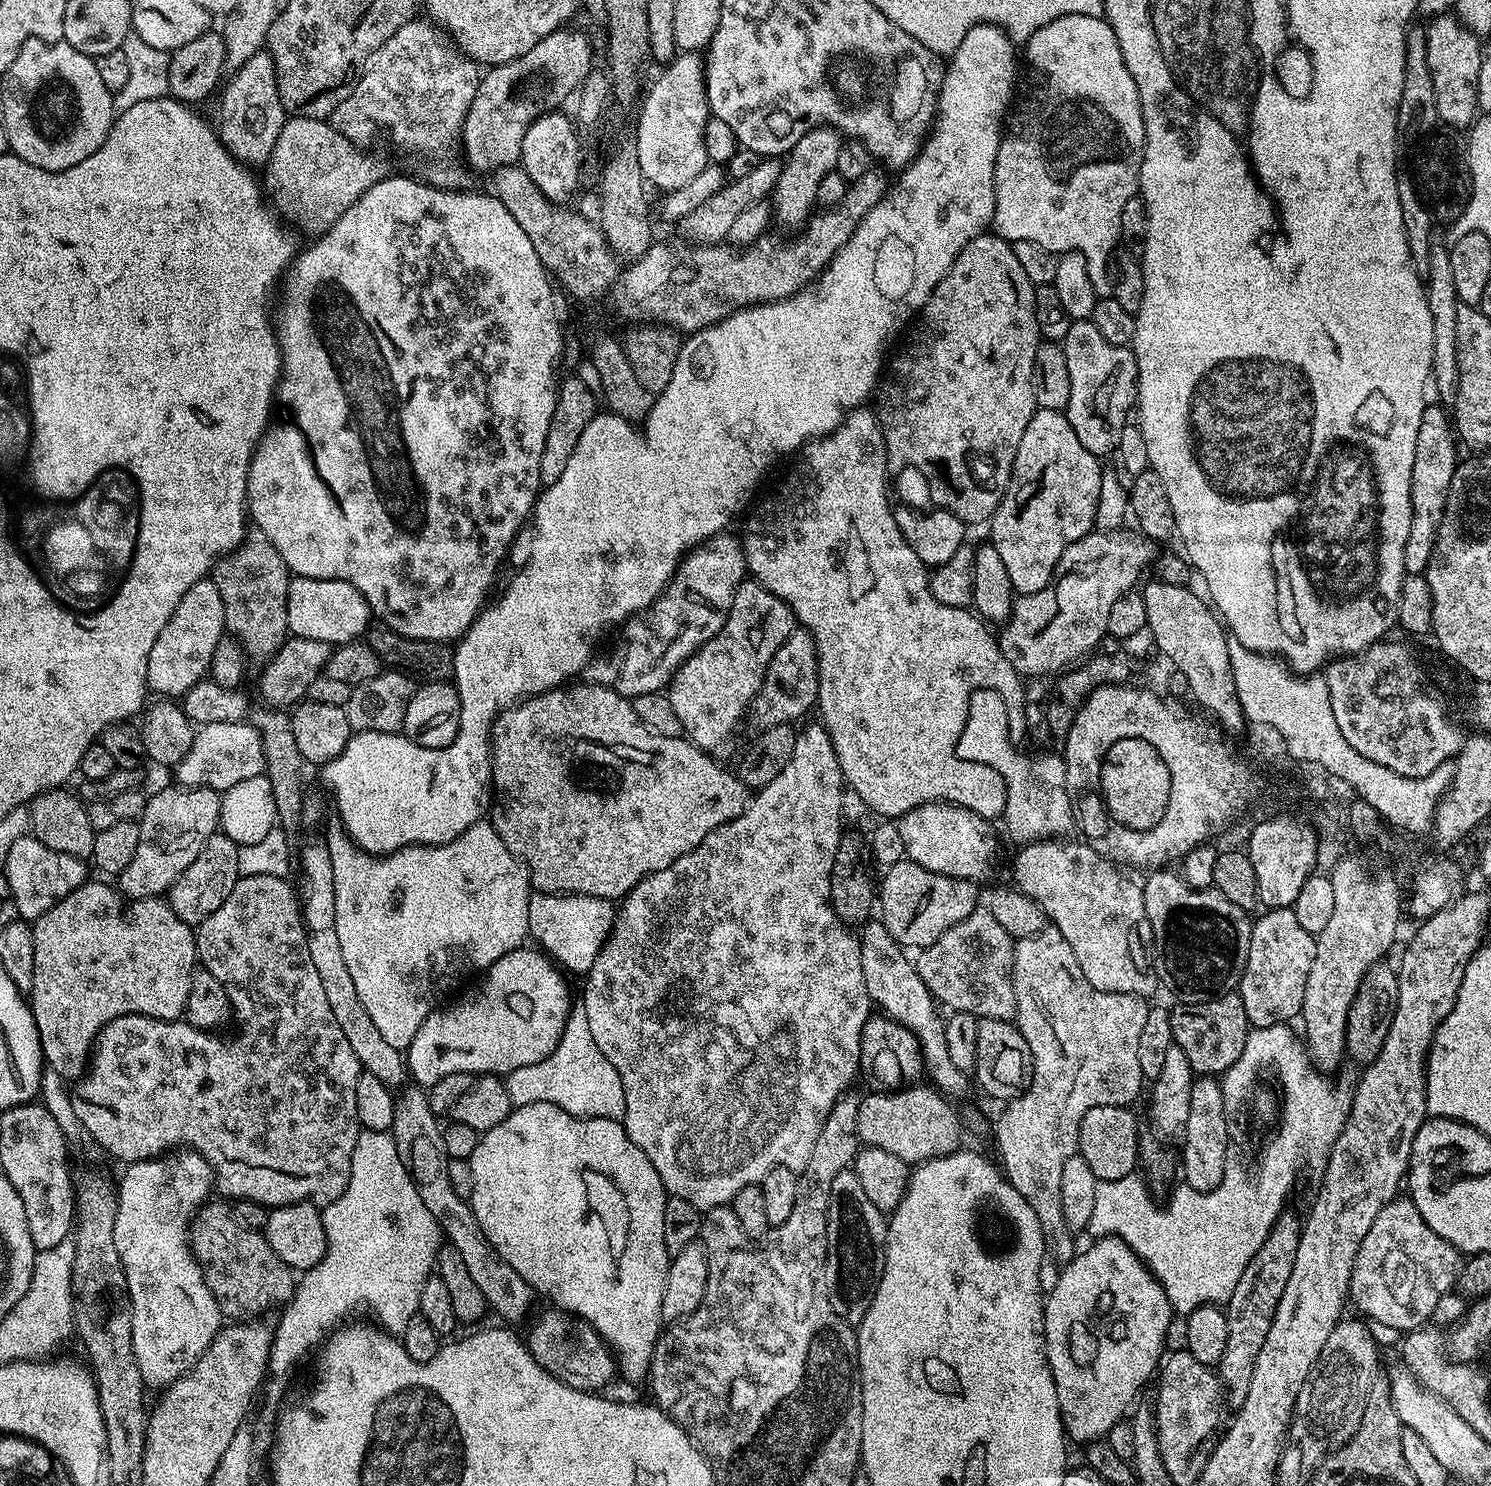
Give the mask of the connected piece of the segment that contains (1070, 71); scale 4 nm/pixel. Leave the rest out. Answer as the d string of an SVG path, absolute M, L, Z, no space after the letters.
M1066 14L1062 18L1054 18L1054 22L1046 22L1029 38L1022 48L1022 64L1028 67L1028 73L1022 76L1022 91L1015 97L1014 107L1006 120L998 146L998 158L994 166L994 218L991 227L995 235L1012 244L1018 242L1034 242L1034 246L1042 246L1057 254L1080 252L1090 266L1090 282L1094 282L1097 297L1108 298L1112 295L1110 279L1110 261L1117 251L1120 239L1120 223L1122 209L1132 196L1137 195L1140 187L1140 167L1144 157L1144 119L1138 86L1134 78L1130 78L1130 70L1126 70L1126 62L1122 58L1122 50L1118 46L1118 38L1103 16L1090 14Z

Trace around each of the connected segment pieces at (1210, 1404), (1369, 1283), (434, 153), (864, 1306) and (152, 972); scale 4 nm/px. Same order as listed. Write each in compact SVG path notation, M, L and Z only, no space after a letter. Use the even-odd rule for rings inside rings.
M1186 1350L1171 1352L1169 1351L1163 1357L1162 1363L1158 1368L1160 1385L1156 1388L1154 1411L1156 1413L1156 1433L1158 1434L1160 1456L1166 1462L1169 1470L1177 1470L1176 1468L1180 1468L1183 1464L1191 1462L1192 1452L1198 1451L1200 1443L1219 1426L1220 1403L1222 1405L1225 1403L1226 1396L1222 1391L1219 1375L1209 1365L1198 1362L1198 1358L1194 1358L1194 1354L1190 1354Z
M1408 1198L1385 1203L1360 1243L1359 1252L1360 1257L1357 1257L1351 1272L1351 1305L1353 1303L1363 1317L1372 1318L1388 1328L1401 1328L1404 1334L1425 1327L1431 1321L1428 1319L1435 1314L1440 1299L1457 1283L1462 1267L1461 1253L1449 1240L1438 1238L1438 1234L1426 1226ZM1399 1244L1400 1264L1396 1261L1396 1247ZM1399 1308L1400 1316L1396 1316Z
M414 18L406 22L386 43L381 46L368 62L367 68L360 74L352 92L333 110L330 122L346 138L356 144L368 146L371 140L381 136L389 140L396 148L404 152L413 152L416 156L428 159L427 183L434 188L464 190L469 187L470 172L459 159L452 157L452 147L457 147L460 131L470 102L480 85L481 69L476 61L465 56L441 29L427 18Z
M851 1167L834 1177L830 1186L828 1207L828 1257L826 1258L826 1290L830 1306L840 1320L849 1326L858 1326L870 1310L870 1302L884 1273L884 1243L888 1226L885 1213L870 1203L862 1191L862 1182Z
M85 879L82 886L70 890L66 898L62 898L46 914L39 916L32 924L32 937L34 938L34 978L32 979L32 991L30 993L30 1007L32 1017L38 1028L38 1038L40 1039L40 1049L44 1055L44 1062L47 1067L56 1071L60 1079L65 1082L75 1082L84 1075L89 1063L90 1053L94 1047L96 1035L119 1016L152 1016L155 1020L178 1020L184 1016L186 998L190 998L190 982L192 974L198 964L196 954L196 934L193 925L182 922L178 914L168 905L167 899L151 896L141 900L127 900L115 887L112 888L103 879Z

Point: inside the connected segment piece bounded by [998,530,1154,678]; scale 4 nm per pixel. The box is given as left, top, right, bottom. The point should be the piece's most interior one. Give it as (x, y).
(1051, 630)

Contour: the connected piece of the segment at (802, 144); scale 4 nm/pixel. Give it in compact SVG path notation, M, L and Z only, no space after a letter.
M827 126L810 130L802 134L802 138L798 138L798 142L786 154L783 161L784 169L770 197L772 214L776 222L798 228L811 217L815 209L819 183L826 175L836 171L841 143L840 133L835 128Z

